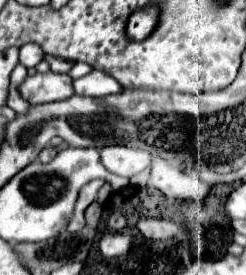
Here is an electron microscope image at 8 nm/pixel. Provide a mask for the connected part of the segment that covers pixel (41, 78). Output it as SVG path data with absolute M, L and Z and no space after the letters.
M46 72L46 74L28 76L20 86L20 92L22 98L26 98L30 104L46 104L74 96L72 82L74 80L68 74Z

